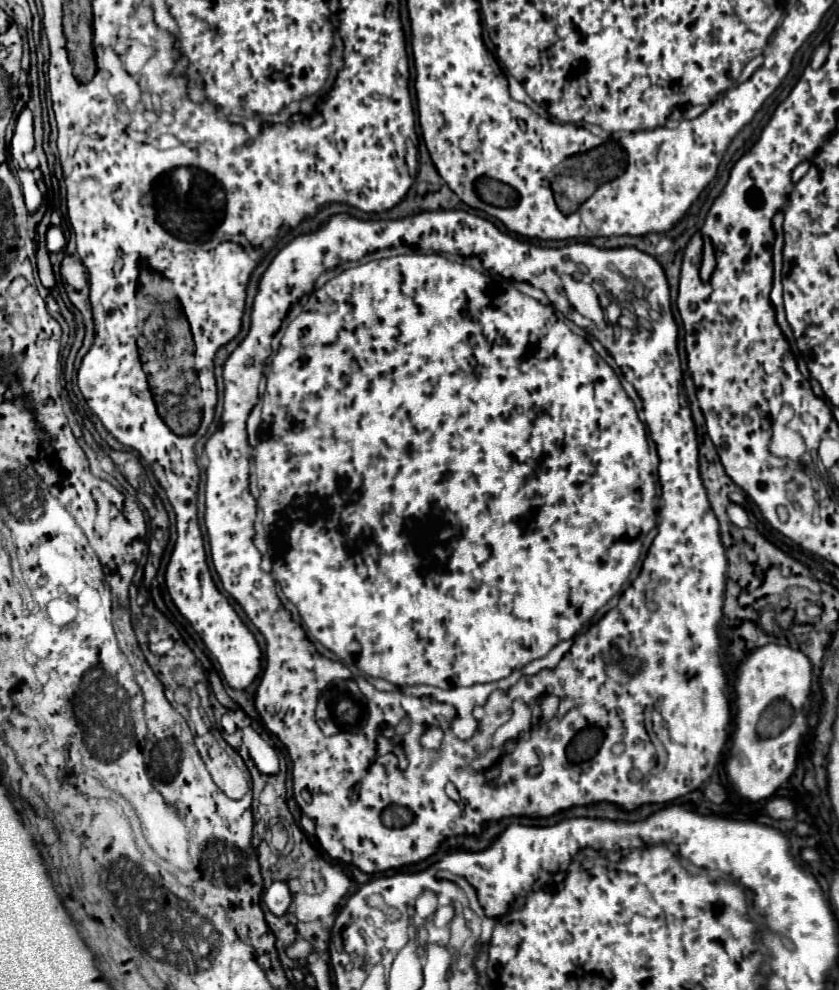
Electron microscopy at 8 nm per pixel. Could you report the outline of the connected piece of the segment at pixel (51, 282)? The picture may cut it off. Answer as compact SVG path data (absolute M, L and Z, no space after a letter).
M48 225L37 228L36 236L36 267L38 270L38 277L42 281L42 285L46 289L52 289L56 285L56 279L54 279L54 271L52 271L52 265L50 265L50 257L48 257L48 249L46 249L46 232Z

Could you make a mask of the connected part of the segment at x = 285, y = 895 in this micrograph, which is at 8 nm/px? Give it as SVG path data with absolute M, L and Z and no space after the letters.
M272 881L268 889L264 889L264 903L268 911L276 917L286 915L290 903L292 903L292 891L286 881Z

